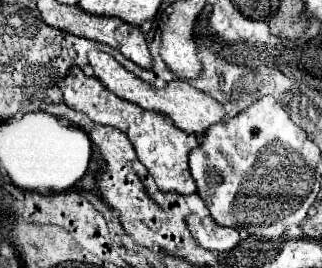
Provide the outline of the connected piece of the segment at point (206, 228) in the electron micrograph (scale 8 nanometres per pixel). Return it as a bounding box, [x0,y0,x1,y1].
[186,214,240,252]

